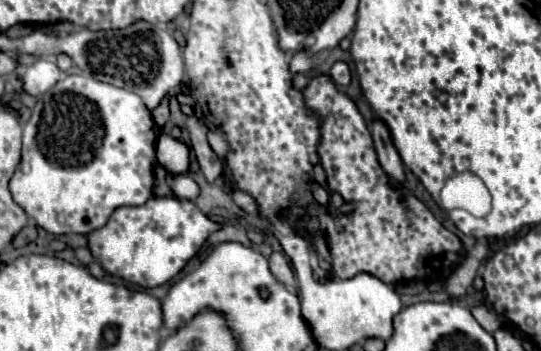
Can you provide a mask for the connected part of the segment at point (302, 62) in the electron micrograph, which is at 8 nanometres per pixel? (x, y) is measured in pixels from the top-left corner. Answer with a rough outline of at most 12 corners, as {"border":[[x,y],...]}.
{"border":[[304,51],[292,55],[290,71],[312,69],[312,57]]}

